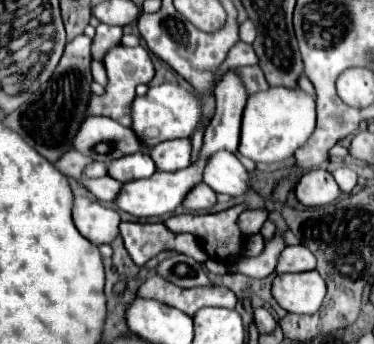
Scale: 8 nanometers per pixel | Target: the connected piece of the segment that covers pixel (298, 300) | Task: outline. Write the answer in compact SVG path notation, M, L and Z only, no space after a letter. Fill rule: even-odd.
M316 270L300 274L280 274L274 278L272 296L288 312L316 314L326 296L326 284Z

